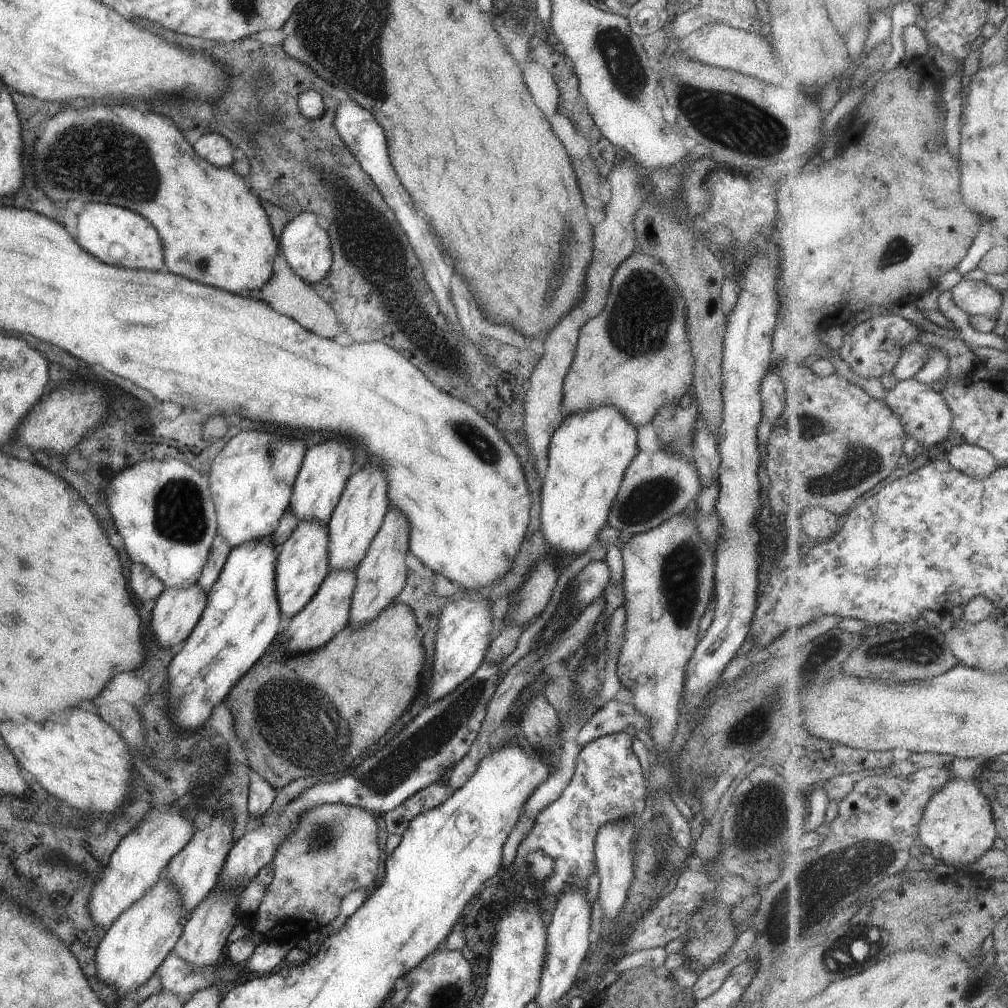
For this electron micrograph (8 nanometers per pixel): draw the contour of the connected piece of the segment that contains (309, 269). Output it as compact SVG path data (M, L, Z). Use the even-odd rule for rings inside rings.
M303 211L296 214L285 226L279 238L279 248L283 253L285 262L289 268L304 283L321 280L329 266L331 266L331 246L329 246L329 236L325 228L321 226L319 218L311 211Z

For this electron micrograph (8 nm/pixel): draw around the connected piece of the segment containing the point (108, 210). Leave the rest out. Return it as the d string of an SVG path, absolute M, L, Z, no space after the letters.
M85 203L77 215L74 241L92 257L126 269L162 271L163 249L157 231L135 211L107 203Z

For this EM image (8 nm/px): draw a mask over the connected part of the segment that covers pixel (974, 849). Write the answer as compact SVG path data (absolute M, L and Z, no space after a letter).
M956 778L945 785L929 801L920 824L920 844L925 847L937 862L951 864L955 869L967 867L978 861L993 848L998 837L991 802L979 790L975 780Z

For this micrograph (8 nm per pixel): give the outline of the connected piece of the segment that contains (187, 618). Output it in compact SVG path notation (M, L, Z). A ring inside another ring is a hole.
M195 582L187 588L165 587L155 598L151 630L167 650L185 640L206 605L206 592Z

